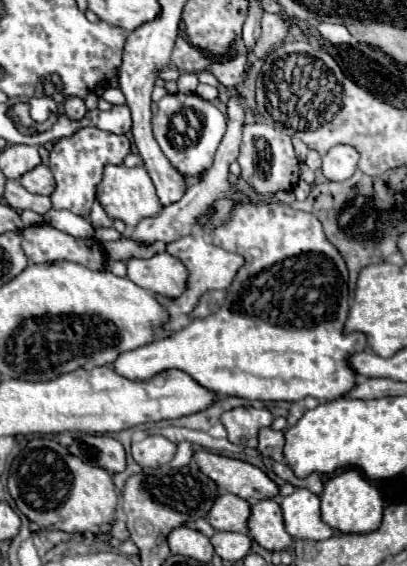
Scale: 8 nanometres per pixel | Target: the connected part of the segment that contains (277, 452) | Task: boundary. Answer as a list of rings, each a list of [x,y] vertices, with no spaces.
[[[261,429],[257,435],[257,451],[275,461],[283,461],[283,431]]]

